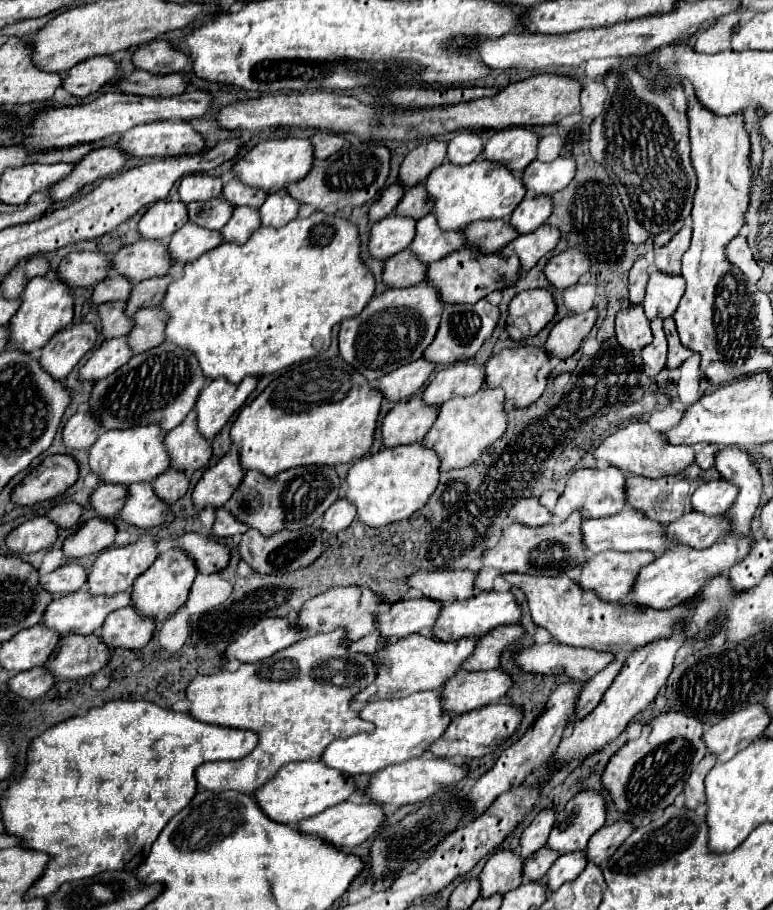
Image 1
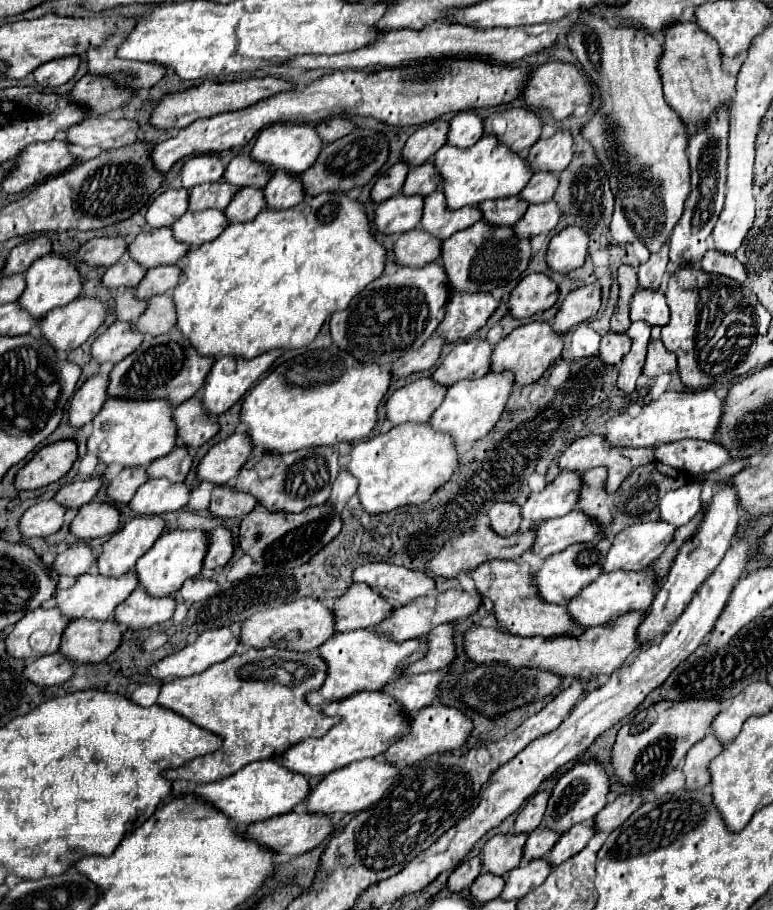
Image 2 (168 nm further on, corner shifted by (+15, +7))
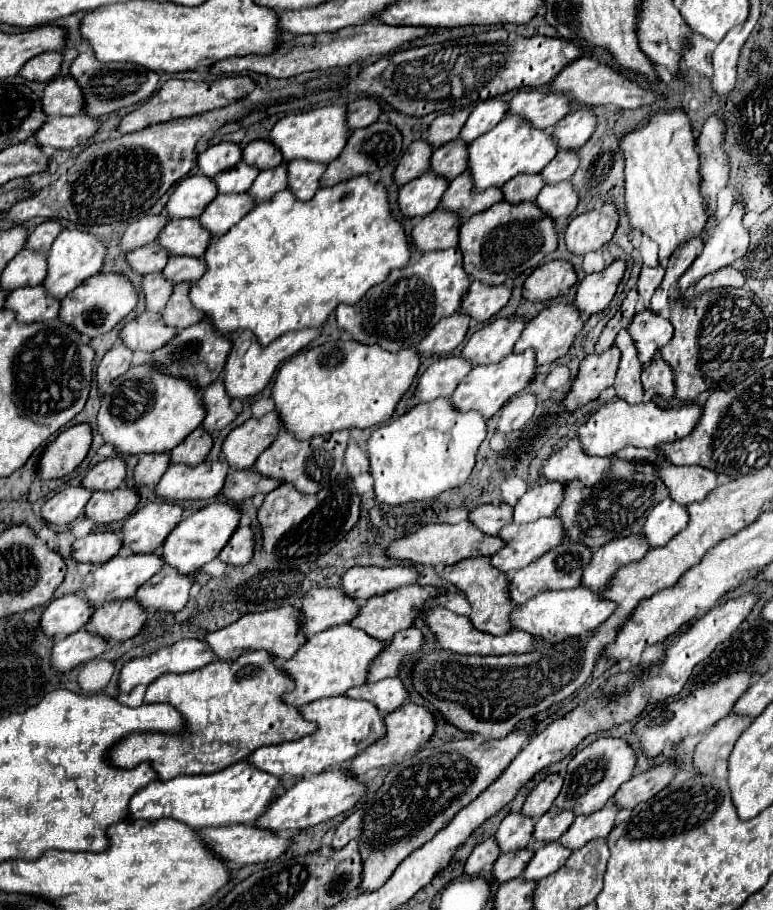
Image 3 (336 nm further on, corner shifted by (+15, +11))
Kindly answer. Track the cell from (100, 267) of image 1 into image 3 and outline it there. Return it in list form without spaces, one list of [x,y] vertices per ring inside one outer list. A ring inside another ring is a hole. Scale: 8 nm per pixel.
[[[165,216],[139,218],[131,226],[127,226],[125,234],[119,238],[119,248],[125,250],[125,252],[131,252],[131,250],[141,248],[149,242],[155,242],[163,224],[165,224]]]

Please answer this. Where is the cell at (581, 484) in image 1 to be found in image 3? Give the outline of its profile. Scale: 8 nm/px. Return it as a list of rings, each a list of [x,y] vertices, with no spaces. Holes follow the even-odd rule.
[[[547,482],[543,486],[529,488],[515,506],[515,522],[533,522],[543,516],[553,516],[561,506],[561,496],[565,494],[565,484]]]

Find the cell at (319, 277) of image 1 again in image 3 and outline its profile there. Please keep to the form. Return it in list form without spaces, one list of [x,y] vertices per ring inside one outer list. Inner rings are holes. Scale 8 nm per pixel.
[[[357,176],[357,178],[351,178],[351,180],[345,180],[345,182],[339,182],[335,186],[329,186],[329,188],[319,188],[317,194],[307,200],[307,202],[299,202],[295,200],[295,196],[287,190],[275,194],[273,200],[269,202],[263,202],[263,204],[257,204],[251,212],[247,212],[227,234],[223,234],[221,238],[217,238],[217,242],[213,240],[205,252],[205,264],[207,264],[207,270],[205,274],[191,284],[189,288],[189,300],[193,302],[193,306],[205,314],[205,318],[211,322],[211,326],[215,328],[217,334],[235,334],[239,330],[251,330],[255,336],[257,336],[257,342],[261,346],[267,346],[271,344],[275,338],[279,338],[281,334],[289,332],[289,330],[303,330],[303,328],[319,328],[327,316],[339,306],[339,304],[357,304],[363,294],[373,286],[373,284],[379,284],[387,278],[387,274],[393,270],[393,268],[405,268],[407,262],[411,258],[411,252],[409,252],[409,244],[407,244],[407,238],[403,234],[403,226],[389,214],[389,204],[387,204],[387,190],[381,186],[381,184],[373,184],[369,182],[367,176]]]

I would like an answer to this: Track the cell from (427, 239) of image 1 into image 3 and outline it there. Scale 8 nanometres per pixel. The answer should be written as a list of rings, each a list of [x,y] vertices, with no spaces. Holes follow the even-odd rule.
[[[461,174],[449,182],[441,198],[441,208],[457,214],[459,220],[469,220],[473,214],[479,214],[501,200],[503,200],[503,194],[499,188],[489,188],[485,192],[473,194],[469,174]]]

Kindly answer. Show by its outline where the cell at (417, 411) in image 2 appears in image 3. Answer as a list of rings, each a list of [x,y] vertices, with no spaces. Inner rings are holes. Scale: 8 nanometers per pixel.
[[[443,356],[435,360],[423,374],[415,388],[417,404],[431,402],[437,398],[449,398],[455,386],[467,376],[473,366],[459,356]]]

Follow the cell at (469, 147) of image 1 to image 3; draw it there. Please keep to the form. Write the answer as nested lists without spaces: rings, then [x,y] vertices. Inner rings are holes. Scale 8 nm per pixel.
[[[491,98],[491,100],[477,104],[475,110],[469,114],[465,126],[461,128],[459,138],[463,142],[473,142],[477,136],[485,134],[495,124],[499,124],[501,118],[505,116],[505,112],[507,112],[507,104],[499,98]]]

